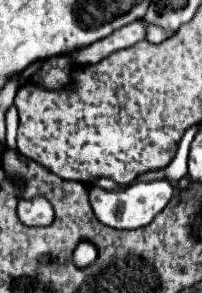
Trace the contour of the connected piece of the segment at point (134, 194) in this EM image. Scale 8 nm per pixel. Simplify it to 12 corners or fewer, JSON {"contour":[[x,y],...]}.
{"contour":[[166,181],[124,191],[90,189],[96,217],[138,229],[172,199]]}

